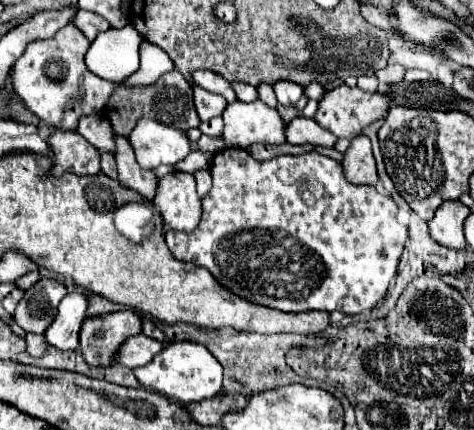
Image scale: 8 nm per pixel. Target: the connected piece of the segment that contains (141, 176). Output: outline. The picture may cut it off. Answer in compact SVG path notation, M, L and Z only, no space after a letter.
M116 137L116 161L120 185L152 201L158 189L158 177L150 169L140 169L134 157L134 149L126 137Z

